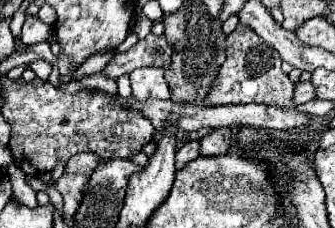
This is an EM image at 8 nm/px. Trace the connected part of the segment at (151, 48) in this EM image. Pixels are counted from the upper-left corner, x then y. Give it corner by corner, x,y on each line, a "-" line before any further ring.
149,34
147,38
139,40
131,50
123,54
115,54
113,60
105,66
103,74
111,80
117,80
121,74
133,72
135,68
141,68
147,64
165,68
171,62
171,54
173,54
173,48
165,40
165,36

